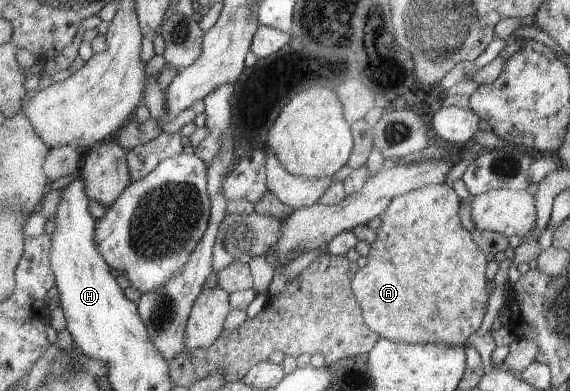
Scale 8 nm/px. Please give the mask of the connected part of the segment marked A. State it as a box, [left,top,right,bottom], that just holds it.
[353,185,490,345]

